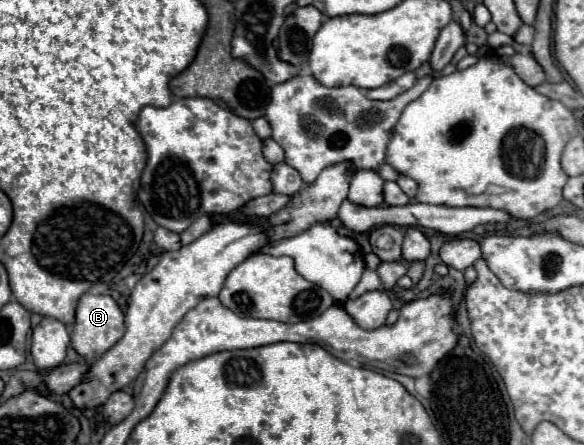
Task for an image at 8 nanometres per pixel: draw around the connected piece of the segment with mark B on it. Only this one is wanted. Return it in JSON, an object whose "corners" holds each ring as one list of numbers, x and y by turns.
{"corners":[[82,295,76,307,76,319,72,325,70,345,72,349,84,359,92,361,94,357,104,355,120,337,124,335,124,313,120,311,118,303,110,295]]}

